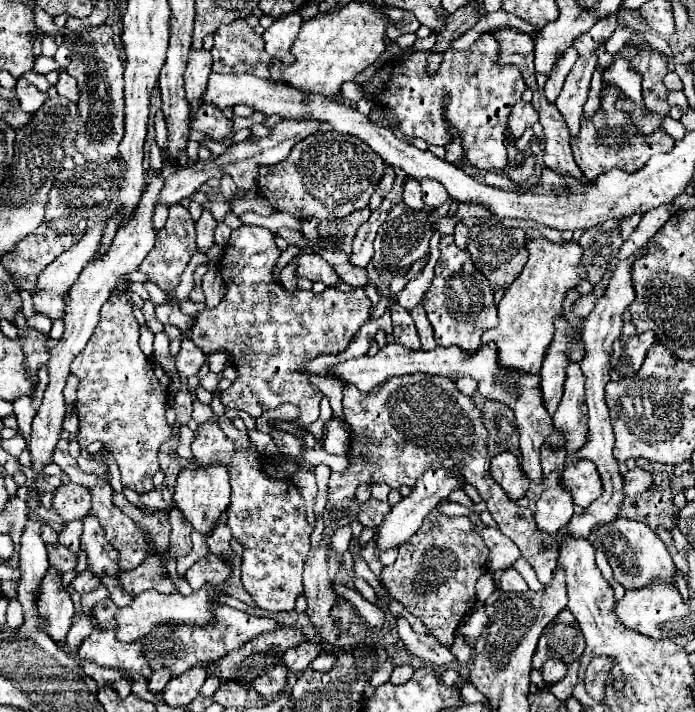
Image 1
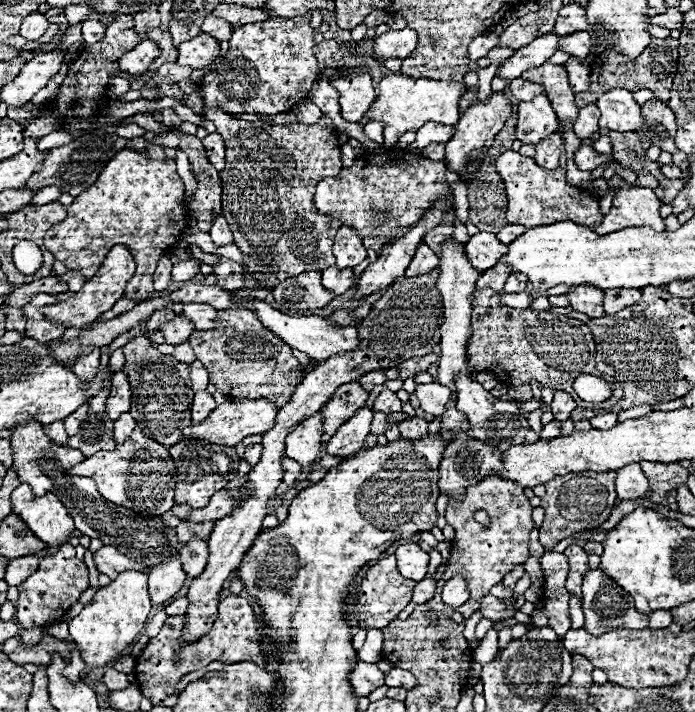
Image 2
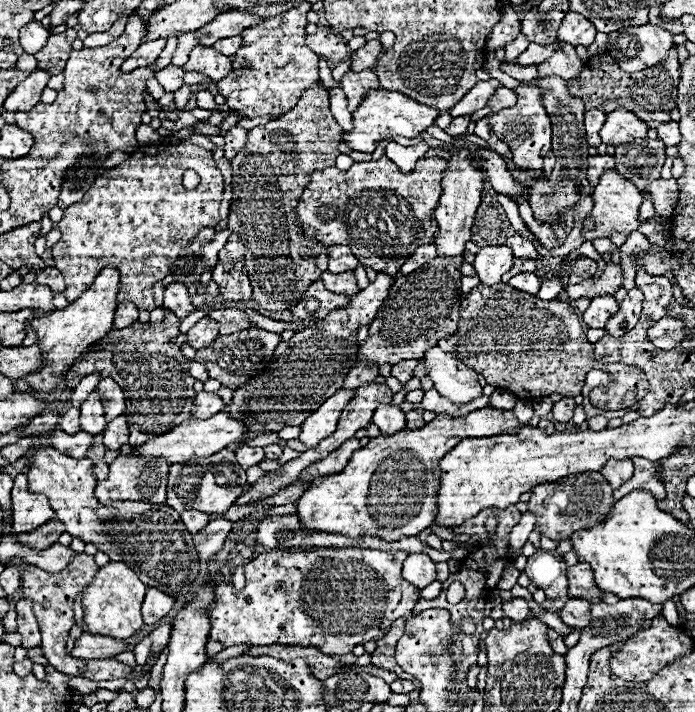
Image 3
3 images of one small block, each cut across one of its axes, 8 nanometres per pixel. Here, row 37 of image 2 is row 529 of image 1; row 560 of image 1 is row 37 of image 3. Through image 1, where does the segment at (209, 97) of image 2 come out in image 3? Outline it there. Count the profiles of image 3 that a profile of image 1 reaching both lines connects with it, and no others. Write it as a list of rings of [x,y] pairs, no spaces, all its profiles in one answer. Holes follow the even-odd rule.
[[[300,4],[288,12],[282,12],[274,18],[262,20],[258,26],[242,30],[242,46],[232,58],[232,72],[228,78],[220,80],[218,92],[226,98],[230,110],[238,112],[244,118],[258,116],[280,116],[292,110],[300,94],[316,84],[318,78],[318,56],[304,44],[306,40],[306,14],[310,4]]]

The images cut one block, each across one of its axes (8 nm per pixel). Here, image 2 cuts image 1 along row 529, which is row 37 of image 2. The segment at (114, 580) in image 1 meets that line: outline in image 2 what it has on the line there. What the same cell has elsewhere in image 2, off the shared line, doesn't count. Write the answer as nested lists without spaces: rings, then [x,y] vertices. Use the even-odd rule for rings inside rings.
[[[84,20],[82,22],[82,36],[84,36],[86,44],[98,42],[104,36],[104,30],[106,30],[106,26],[98,20]]]

